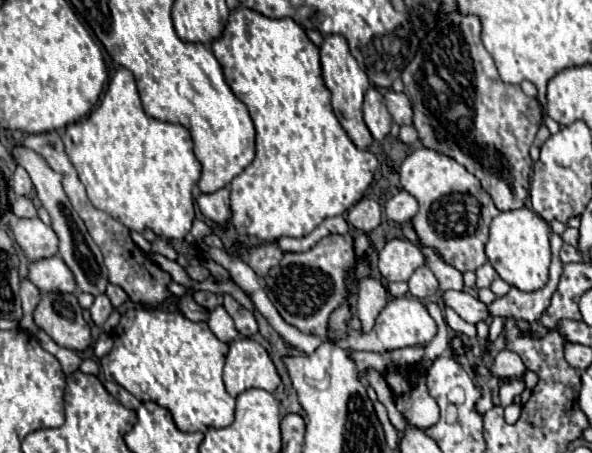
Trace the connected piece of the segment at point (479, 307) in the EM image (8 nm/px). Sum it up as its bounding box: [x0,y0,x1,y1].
[442,291,490,323]

